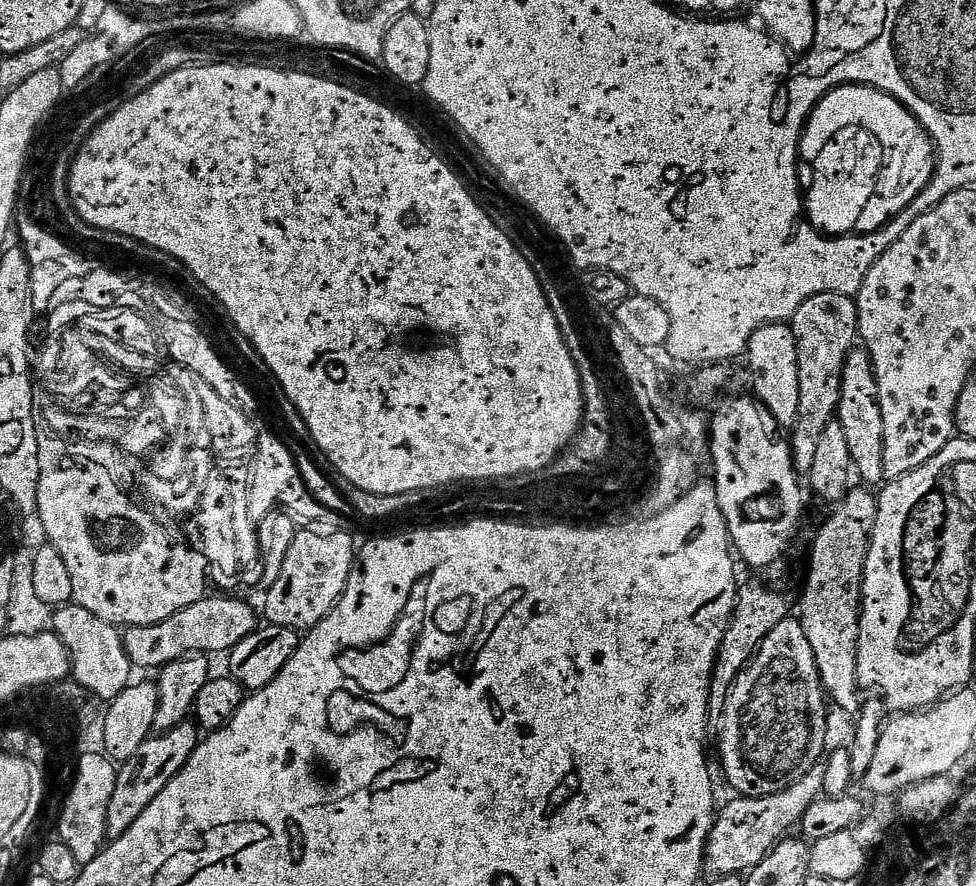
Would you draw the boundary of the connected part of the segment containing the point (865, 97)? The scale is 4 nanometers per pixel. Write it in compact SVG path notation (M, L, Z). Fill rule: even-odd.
M858 84L833 88L812 109L804 135L800 137L800 155L805 161L817 160L824 164L824 168L817 170L816 176L825 180L825 184L817 186L816 200L807 201L806 215L817 229L832 238L880 231L932 183L938 167L932 138L919 120L888 93Z

